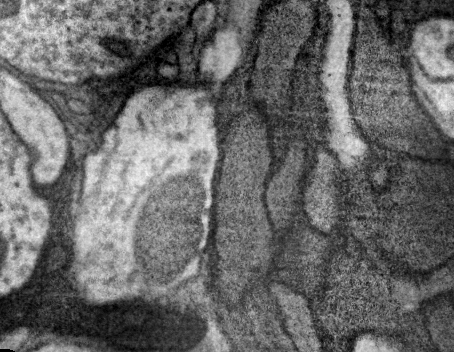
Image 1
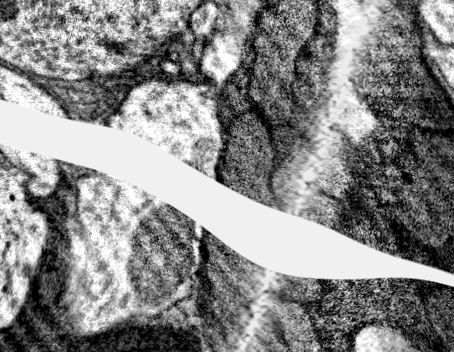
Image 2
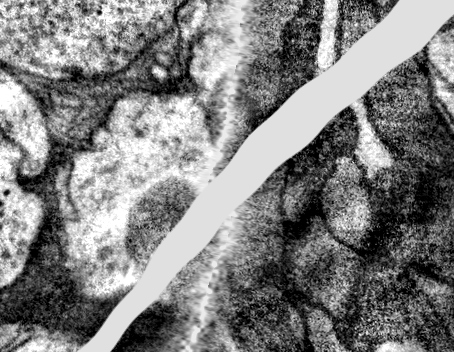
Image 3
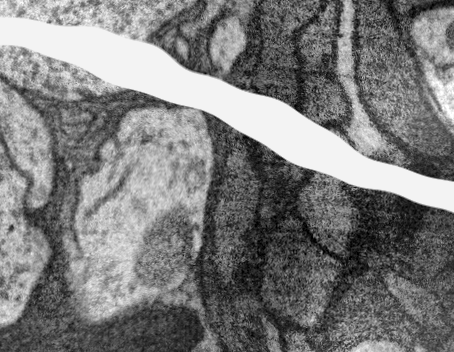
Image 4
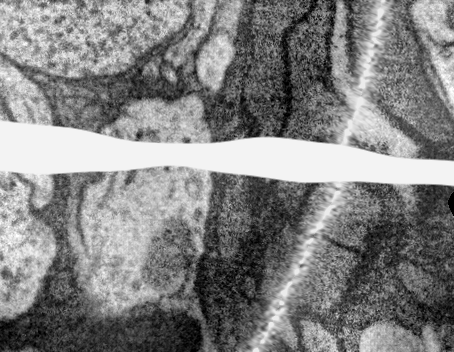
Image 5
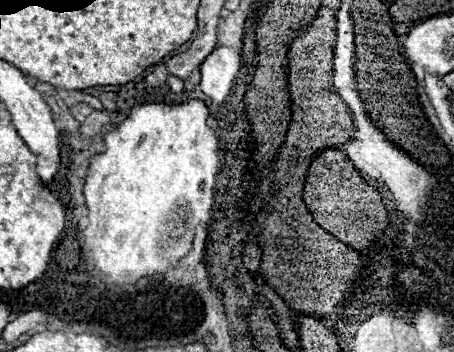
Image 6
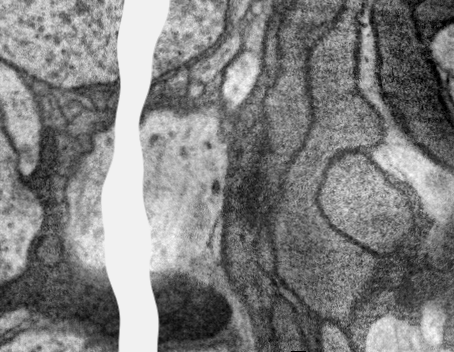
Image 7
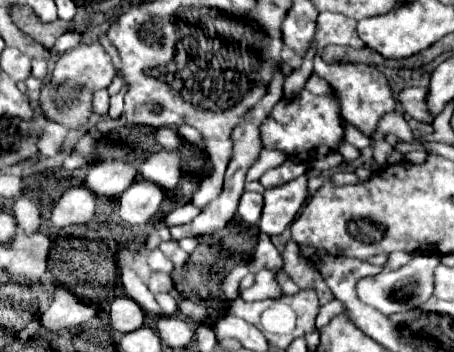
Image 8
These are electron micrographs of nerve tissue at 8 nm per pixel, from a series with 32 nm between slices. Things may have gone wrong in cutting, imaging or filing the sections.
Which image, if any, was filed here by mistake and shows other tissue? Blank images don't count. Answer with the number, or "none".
8

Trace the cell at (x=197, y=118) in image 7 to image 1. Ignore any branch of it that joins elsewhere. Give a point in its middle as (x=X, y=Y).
(x=148, y=197)

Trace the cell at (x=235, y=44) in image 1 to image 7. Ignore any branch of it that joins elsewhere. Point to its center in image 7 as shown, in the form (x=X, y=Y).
(x=240, y=77)

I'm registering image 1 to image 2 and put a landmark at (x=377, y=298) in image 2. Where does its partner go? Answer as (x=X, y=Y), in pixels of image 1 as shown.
(x=375, y=303)

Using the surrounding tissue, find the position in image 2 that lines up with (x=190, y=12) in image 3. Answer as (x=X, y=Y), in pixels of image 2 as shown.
(x=204, y=17)

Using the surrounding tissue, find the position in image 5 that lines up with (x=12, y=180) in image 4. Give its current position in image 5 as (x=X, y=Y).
(x=15, y=186)

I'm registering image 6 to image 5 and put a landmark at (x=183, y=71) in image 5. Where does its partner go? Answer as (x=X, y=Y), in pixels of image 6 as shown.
(x=187, y=78)

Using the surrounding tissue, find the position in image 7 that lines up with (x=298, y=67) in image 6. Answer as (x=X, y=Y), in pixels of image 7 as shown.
(x=320, y=70)

